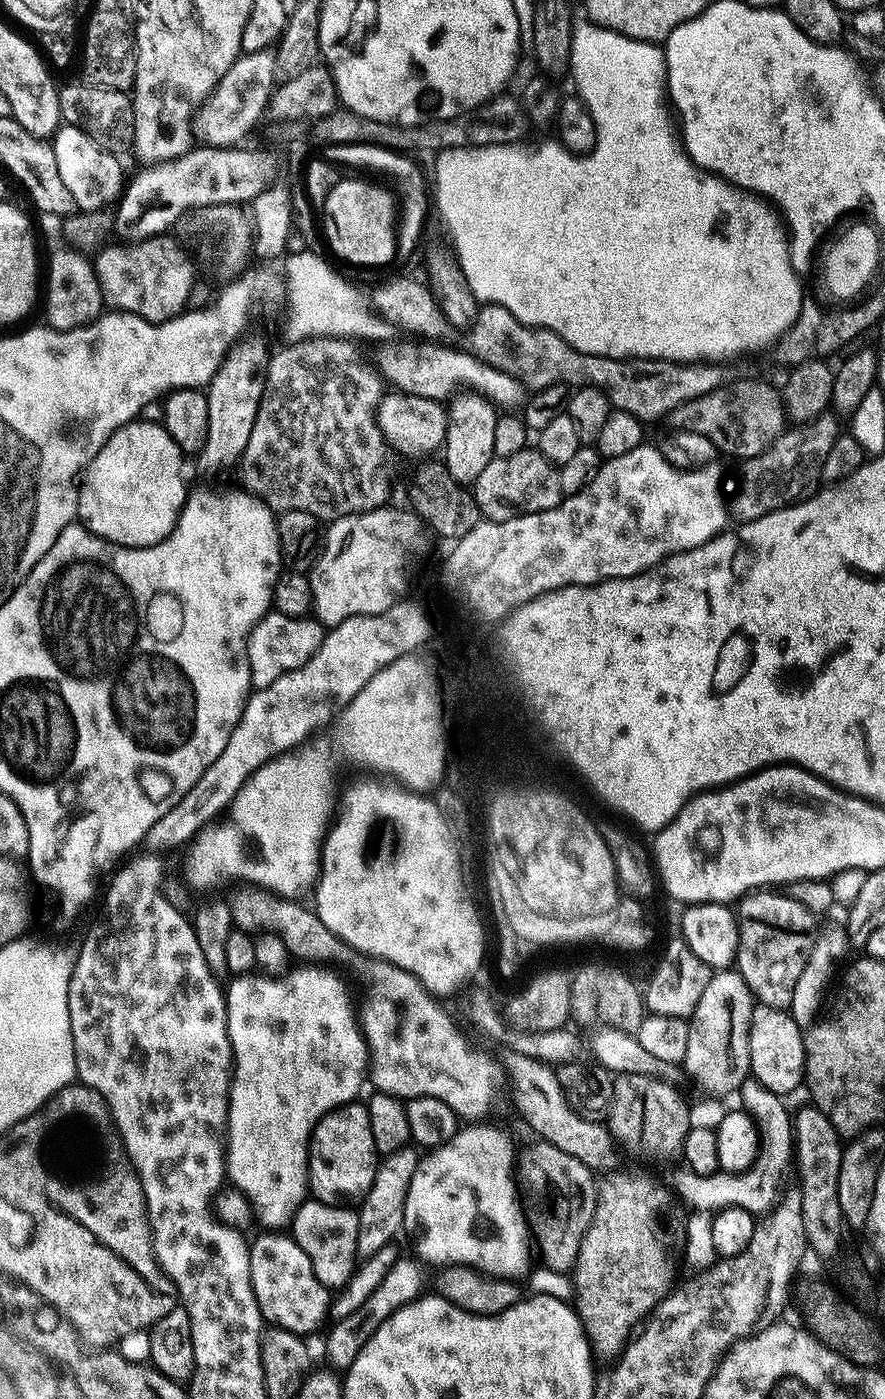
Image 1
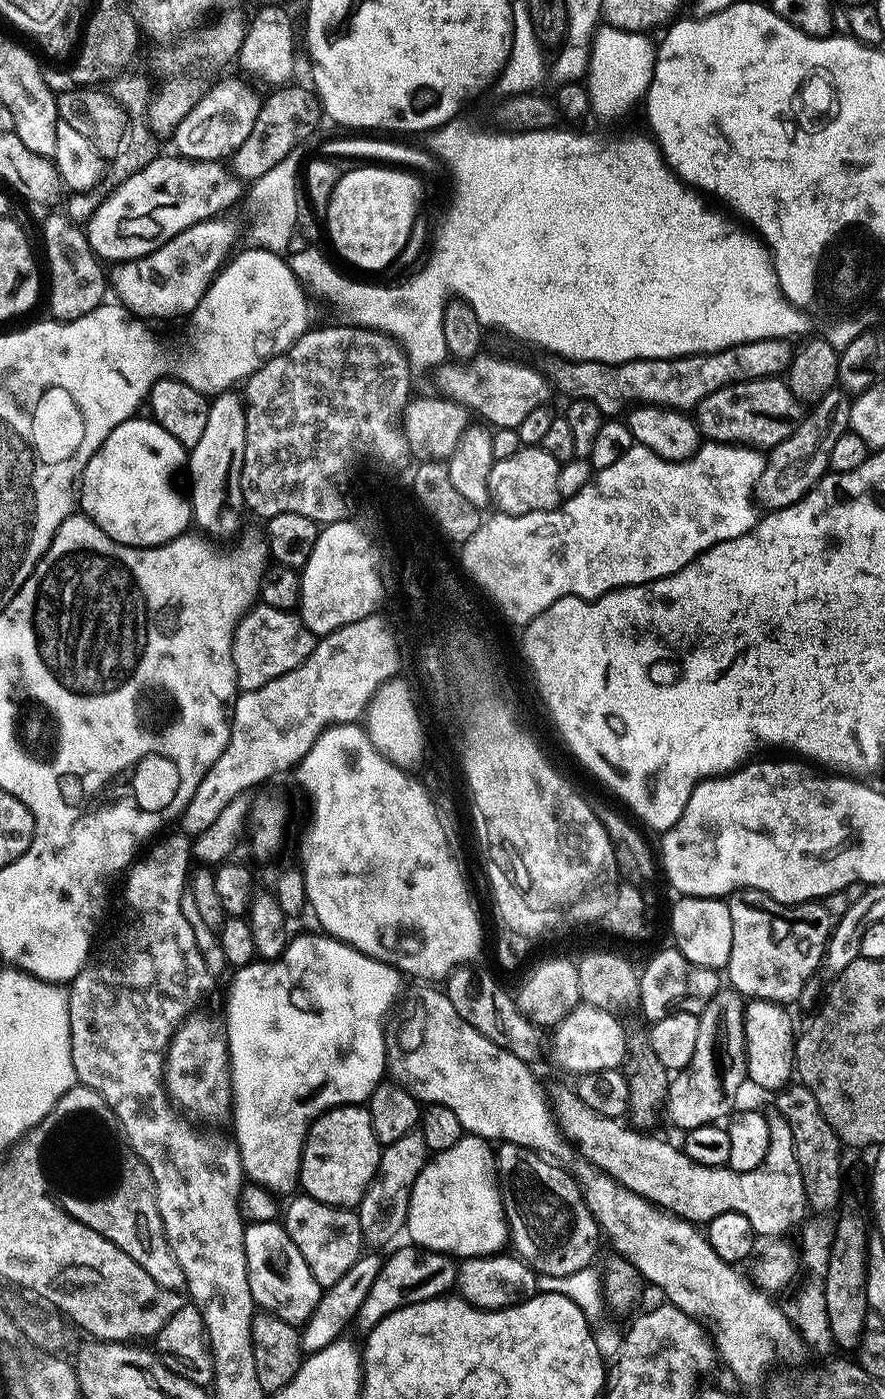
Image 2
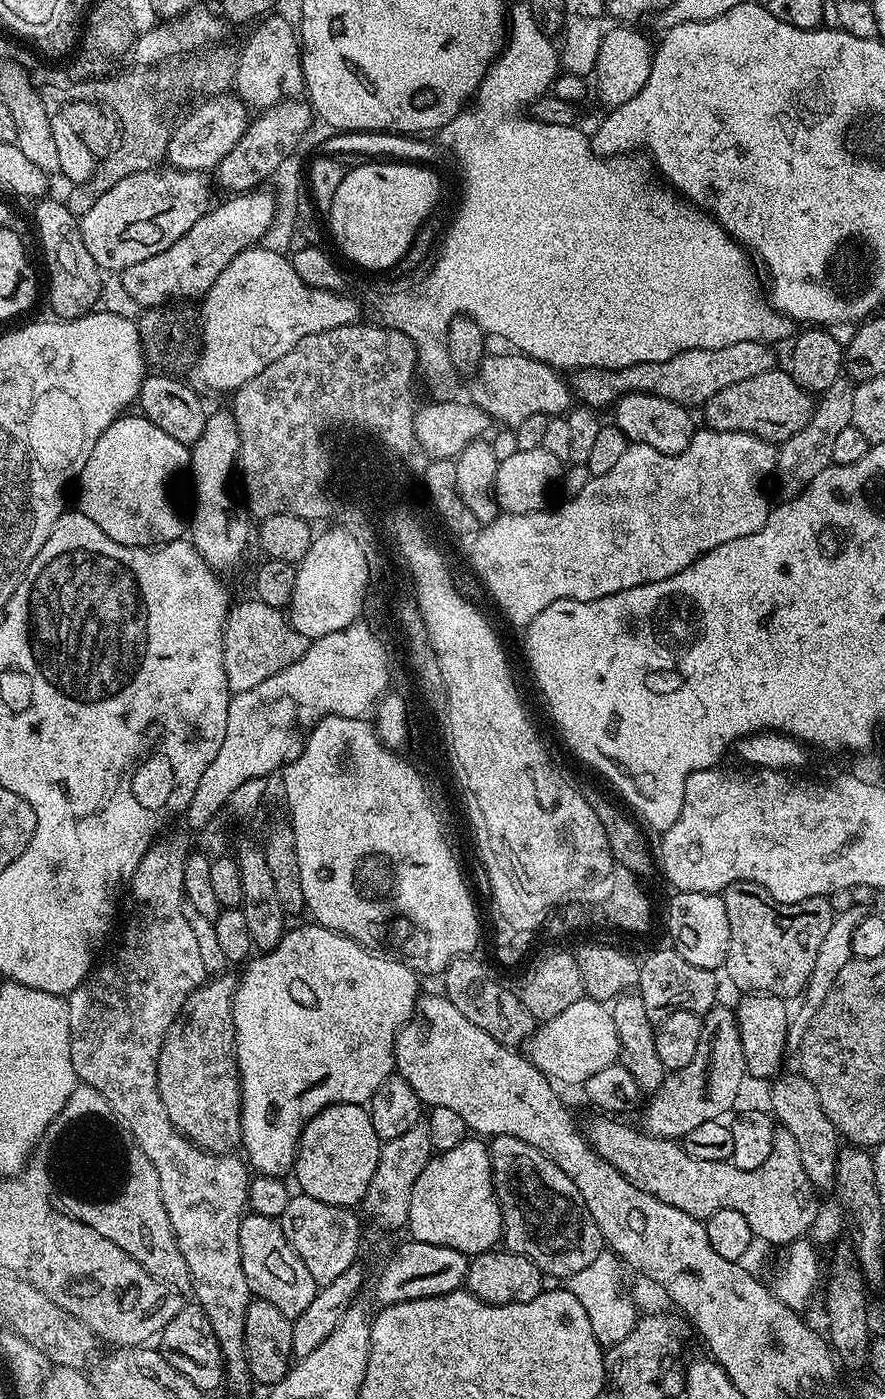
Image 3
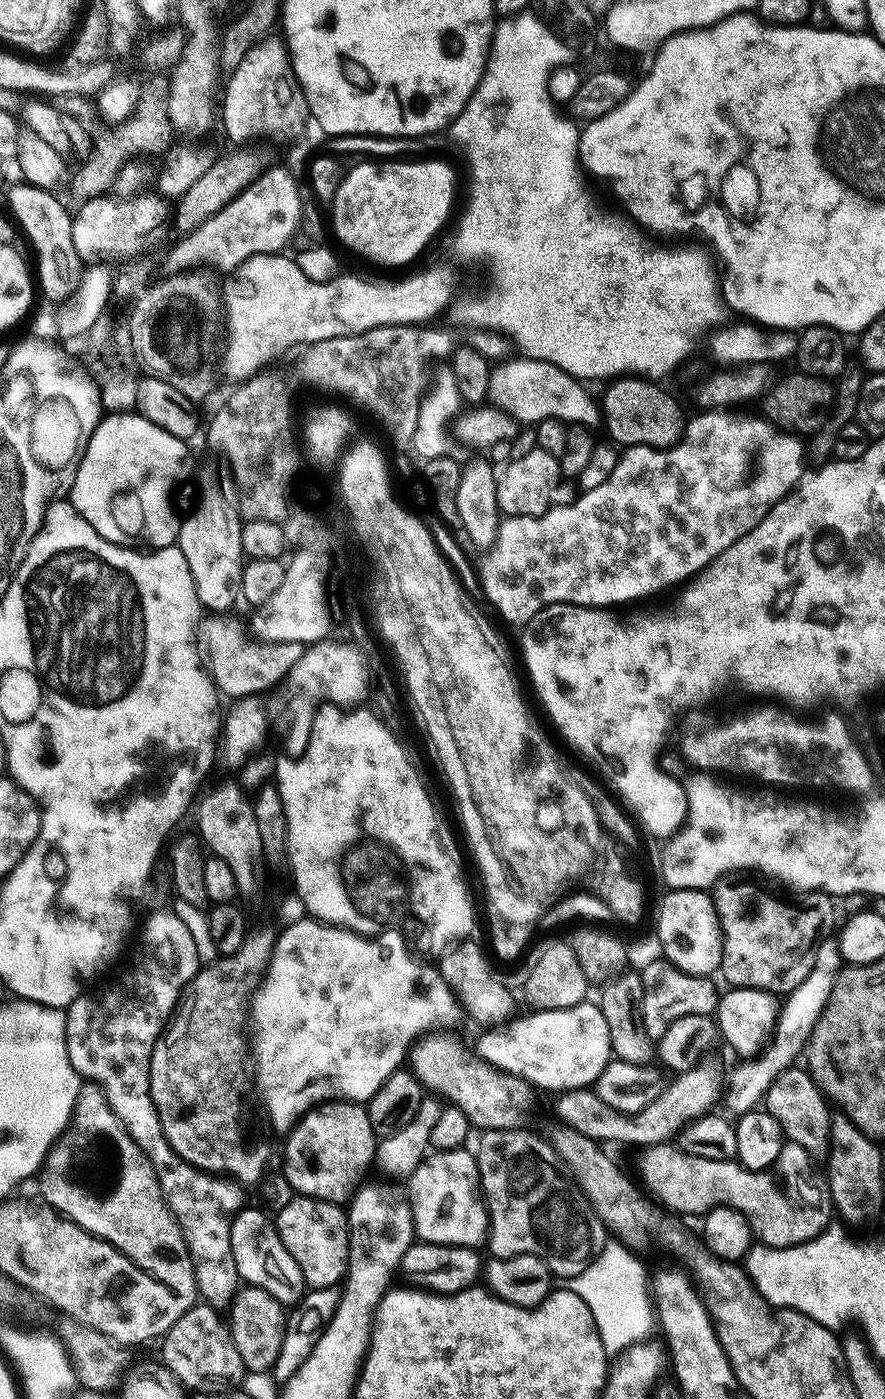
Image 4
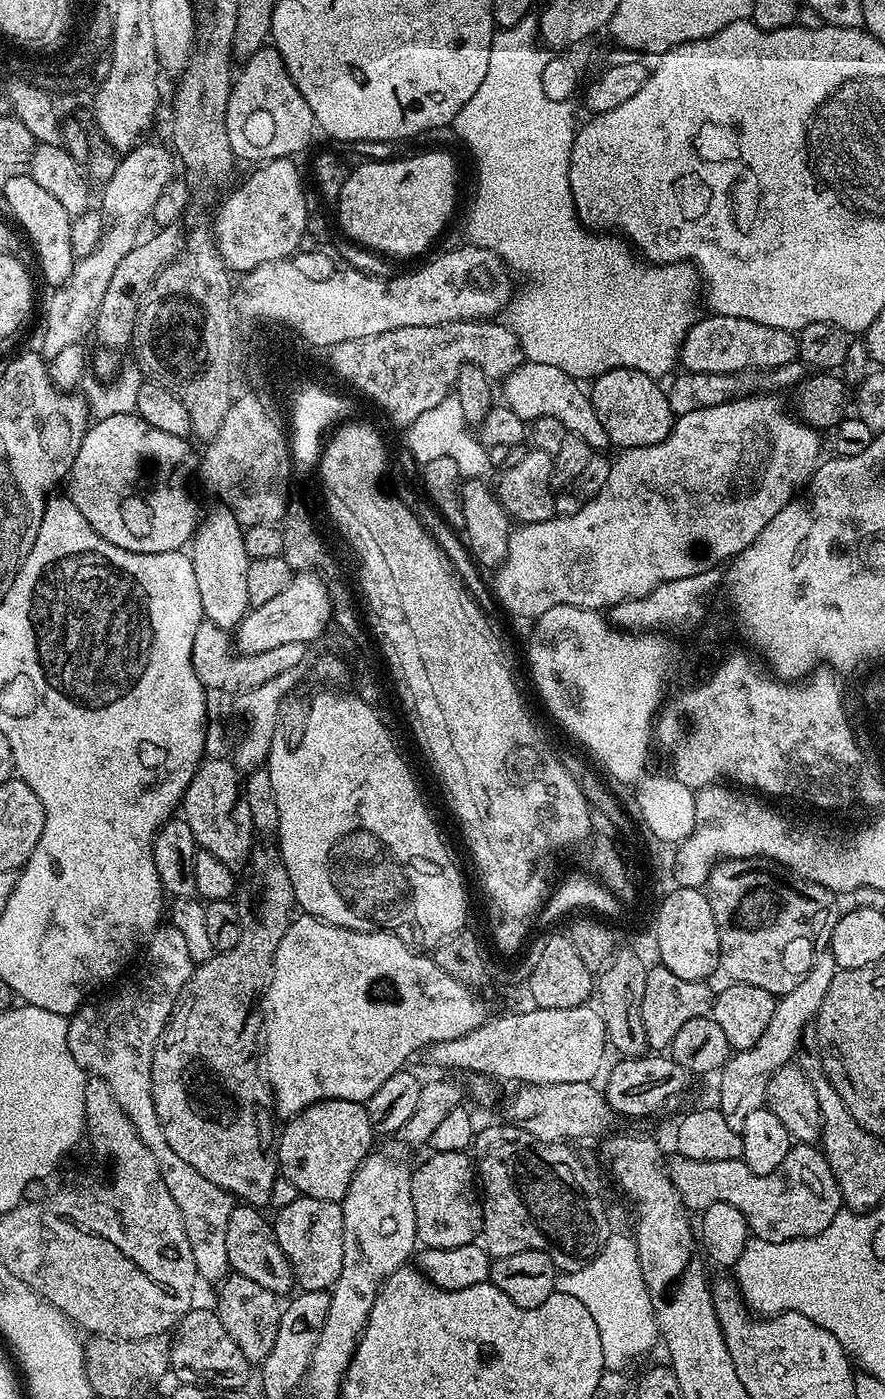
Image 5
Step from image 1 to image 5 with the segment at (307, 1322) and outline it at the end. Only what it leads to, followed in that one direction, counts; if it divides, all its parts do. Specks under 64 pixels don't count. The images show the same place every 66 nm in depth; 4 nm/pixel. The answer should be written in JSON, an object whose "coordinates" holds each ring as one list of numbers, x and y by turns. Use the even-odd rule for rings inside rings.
{"coordinates":[[241,1203,233,1207,230,1222,226,1226,226,1252,230,1254,231,1271,237,1276,250,1278,250,1282,258,1282,258,1286,266,1286,266,1290,277,1294,291,1293,294,1288,292,1267,282,1254,282,1246,278,1246,272,1224,264,1217,265,1213,251,1204]]}

